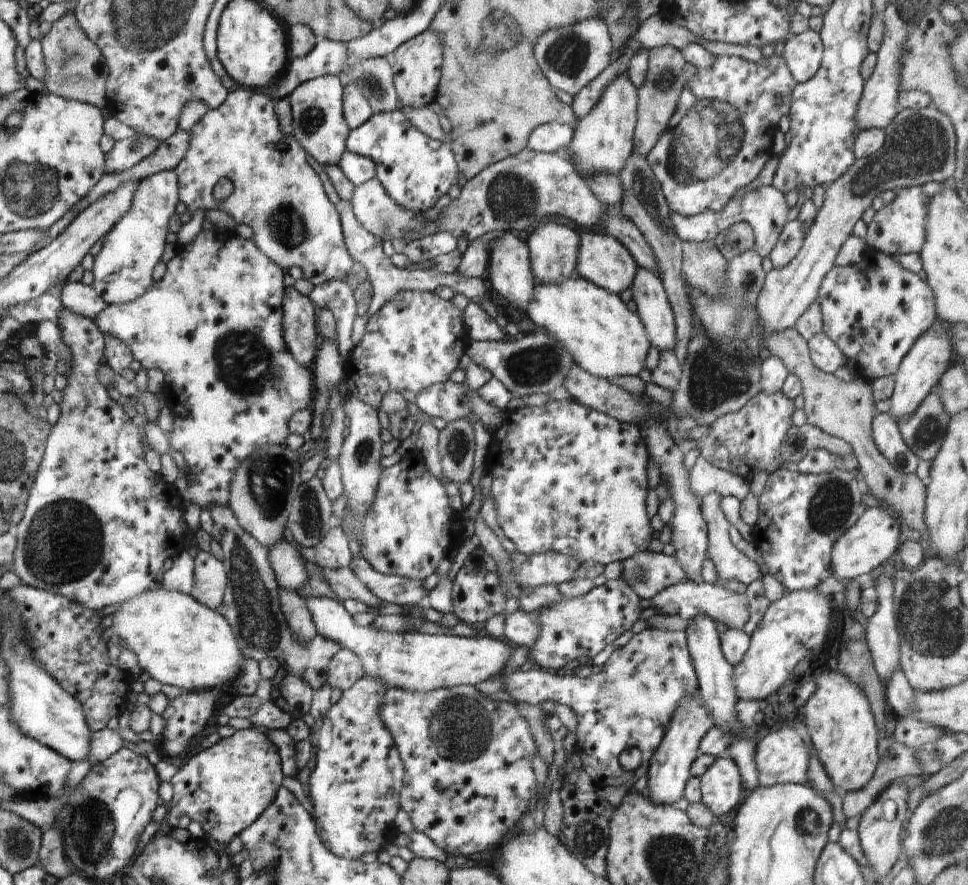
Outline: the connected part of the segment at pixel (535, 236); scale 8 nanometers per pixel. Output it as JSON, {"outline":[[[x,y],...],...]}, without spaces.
{"outline":[[[551,220],[542,222],[528,237],[526,246],[530,253],[530,266],[536,280],[542,284],[558,284],[576,275],[580,239],[568,225]]]}

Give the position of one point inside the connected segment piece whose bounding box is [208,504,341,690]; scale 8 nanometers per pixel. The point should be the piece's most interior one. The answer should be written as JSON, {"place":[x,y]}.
{"place":[251,605]}

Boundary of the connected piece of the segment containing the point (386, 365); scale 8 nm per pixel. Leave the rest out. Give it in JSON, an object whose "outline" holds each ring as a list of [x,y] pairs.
{"outline":[[[402,291],[390,298],[374,316],[370,316],[362,340],[354,346],[345,362],[347,375],[344,376],[344,382],[352,385],[349,397],[354,396],[377,411],[382,397],[390,390],[396,390],[406,402],[414,403],[416,396],[425,388],[448,381],[450,375],[458,369],[458,362],[465,353],[469,340],[462,312],[455,304],[434,292]]]}

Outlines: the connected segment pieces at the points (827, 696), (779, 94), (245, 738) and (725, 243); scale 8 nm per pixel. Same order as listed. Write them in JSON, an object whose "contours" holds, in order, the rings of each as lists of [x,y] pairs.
{"contours":[[[[825,671],[815,679],[816,690],[804,705],[804,723],[815,753],[830,776],[833,787],[846,792],[862,790],[878,766],[880,732],[862,688],[852,684],[844,674]]],[[[773,54],[769,58],[761,58],[758,63],[750,62],[737,56],[714,56],[714,64],[712,66],[698,69],[698,74],[690,82],[686,82],[686,88],[680,92],[676,110],[670,116],[668,128],[660,134],[658,142],[654,144],[654,148],[645,156],[651,167],[649,172],[660,182],[662,192],[672,213],[680,214],[680,216],[694,216],[705,210],[720,212],[728,204],[728,200],[736,195],[738,190],[742,190],[742,188],[748,186],[762,172],[764,164],[773,155],[772,142],[774,140],[774,134],[779,130],[778,122],[780,122],[780,118],[789,114],[791,94],[796,85],[797,82],[794,80],[792,74],[790,74],[790,69],[784,57],[778,54]]],[[[251,727],[236,730],[212,747],[203,749],[184,763],[169,781],[173,797],[167,803],[165,816],[168,826],[178,827],[182,816],[200,823],[218,845],[229,844],[241,831],[248,828],[276,798],[284,778],[278,749],[265,730]]],[[[737,222],[724,229],[715,238],[715,245],[720,254],[730,260],[740,256],[742,252],[750,250],[755,244],[753,228],[747,222]]]]}

